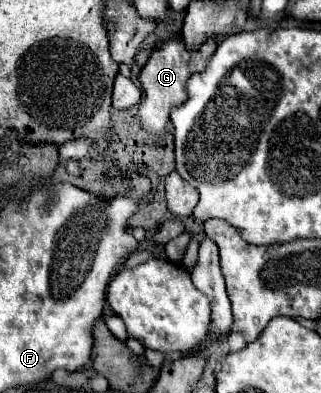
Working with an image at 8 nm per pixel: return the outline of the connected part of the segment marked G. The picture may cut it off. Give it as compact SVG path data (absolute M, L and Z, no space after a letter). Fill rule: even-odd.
M175 39L175 41L163 43L159 49L153 51L147 65L139 73L141 87L145 89L145 97L139 103L139 123L141 123L141 129L153 141L167 133L171 109L183 105L189 99L187 97L187 81L189 81L189 77L195 75L195 73L205 71L205 65L207 65L209 57L215 53L215 49L217 49L217 41L205 41L203 49L199 49L199 53L187 53L183 41Z

